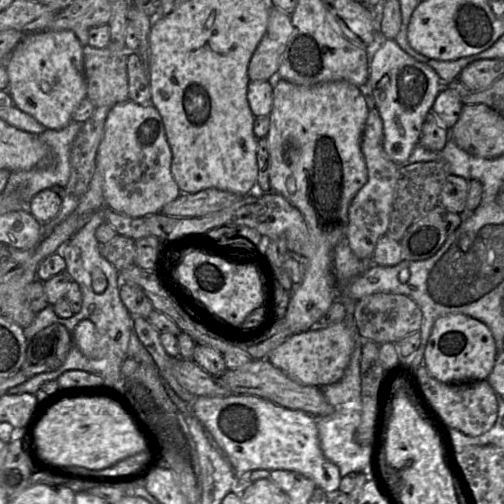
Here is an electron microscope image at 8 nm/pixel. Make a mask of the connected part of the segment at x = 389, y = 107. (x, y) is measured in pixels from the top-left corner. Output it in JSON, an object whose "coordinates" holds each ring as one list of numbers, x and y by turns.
{"coordinates":[[386,38,370,61,370,75,366,84,367,104,369,109,377,108,383,122,384,151,399,166,407,163,419,144,423,122,442,88,442,80,437,72,410,56,395,39]]}

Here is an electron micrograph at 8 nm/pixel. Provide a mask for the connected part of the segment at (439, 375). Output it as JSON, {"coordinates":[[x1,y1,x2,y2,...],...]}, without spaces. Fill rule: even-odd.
{"coordinates":[[448,314,434,323,423,364,432,377,443,383,481,382,490,375,497,355,494,337,486,324,464,314]]}

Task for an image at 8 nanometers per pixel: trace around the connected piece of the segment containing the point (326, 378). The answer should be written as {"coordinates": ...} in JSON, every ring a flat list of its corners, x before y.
{"coordinates":[[346,320,328,327,314,328,293,334,272,350,267,359,291,378,309,386,326,386,338,382,356,345,356,325,348,326]]}

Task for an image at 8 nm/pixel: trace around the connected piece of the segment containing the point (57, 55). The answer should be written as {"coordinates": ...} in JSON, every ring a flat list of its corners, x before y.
{"coordinates":[[70,30,25,33,8,56,7,92,13,105,34,117,47,129,60,130,72,122,79,103,87,97,83,45]]}

